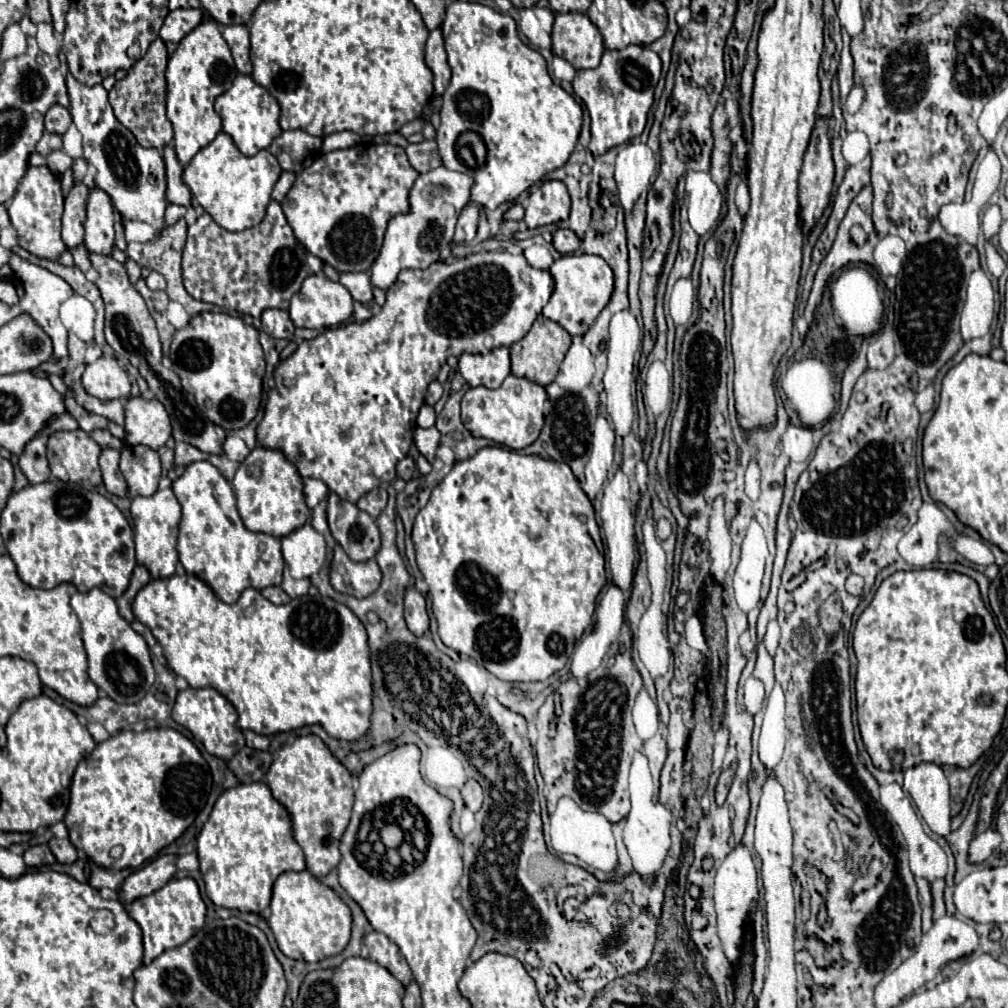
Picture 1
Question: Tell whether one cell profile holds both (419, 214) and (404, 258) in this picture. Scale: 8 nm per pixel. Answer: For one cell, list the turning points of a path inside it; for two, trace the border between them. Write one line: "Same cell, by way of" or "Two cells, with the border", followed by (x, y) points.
Same cell, by way of (410, 237)

